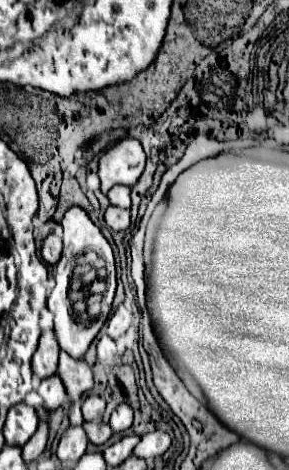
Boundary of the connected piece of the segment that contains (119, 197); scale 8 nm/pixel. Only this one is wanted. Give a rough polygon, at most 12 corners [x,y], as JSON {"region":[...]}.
{"region":[[115,185],[107,193],[111,205],[131,207],[131,187]]}

